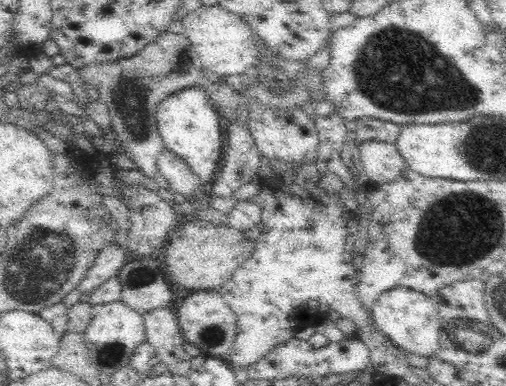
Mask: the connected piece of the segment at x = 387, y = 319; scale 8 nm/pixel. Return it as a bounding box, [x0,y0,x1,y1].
[369,287,440,359]

